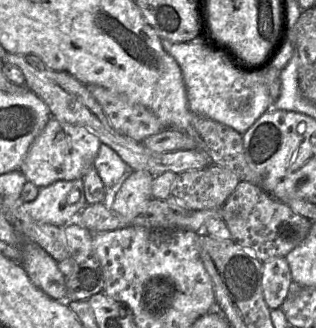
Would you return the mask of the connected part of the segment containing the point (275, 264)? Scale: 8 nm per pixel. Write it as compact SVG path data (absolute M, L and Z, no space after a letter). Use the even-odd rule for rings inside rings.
M273 257L262 262L262 290L269 309L278 309L289 295L292 276L285 257Z

